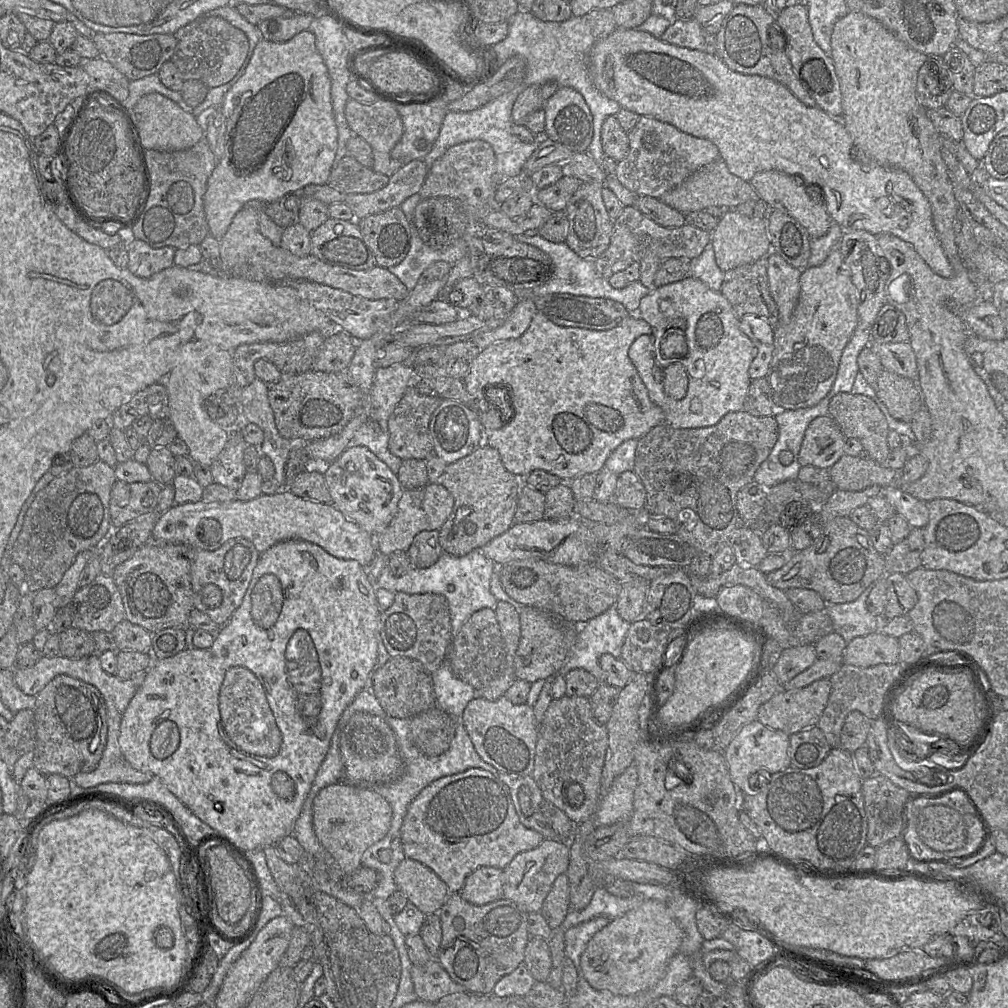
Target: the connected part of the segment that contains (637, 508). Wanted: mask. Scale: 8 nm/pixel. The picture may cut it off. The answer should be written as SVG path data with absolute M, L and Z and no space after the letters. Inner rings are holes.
M626 471L618 475L610 502L631 512L640 512L644 509L646 490L634 471Z

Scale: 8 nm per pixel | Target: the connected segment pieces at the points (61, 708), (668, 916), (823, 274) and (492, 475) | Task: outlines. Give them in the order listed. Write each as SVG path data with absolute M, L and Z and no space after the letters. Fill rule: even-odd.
M58 675L36 695L33 711L35 769L44 776L62 775L70 779L96 769L106 745L107 726L105 703L95 686L68 675Z
M646 899L594 934L581 955L582 975L594 989L614 995L646 991L663 977L668 962L679 952L682 939L683 932L666 903Z
M834 247L823 264L802 269L800 295L793 314L786 324L774 327L773 357L766 378L770 383L777 411L812 407L829 393L843 349L858 323L858 291L843 263L840 249Z
M482 444L469 455L448 464L441 483L454 498L452 512L439 530L443 553L465 556L515 524L518 493L522 484L504 467L497 449Z

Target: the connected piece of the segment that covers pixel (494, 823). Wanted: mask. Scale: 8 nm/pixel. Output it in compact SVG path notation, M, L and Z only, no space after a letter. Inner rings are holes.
M468 769L432 782L410 803L401 826L405 858L431 869L447 885L451 894L460 893L466 878L477 869L493 867L503 870L517 854L538 847L543 840L539 832L521 823L509 788L483 769Z

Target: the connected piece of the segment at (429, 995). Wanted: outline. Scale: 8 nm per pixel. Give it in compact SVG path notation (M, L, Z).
M437 959L423 966L412 966L411 978L418 1000L436 1004L442 999L457 993L466 992L455 983Z

